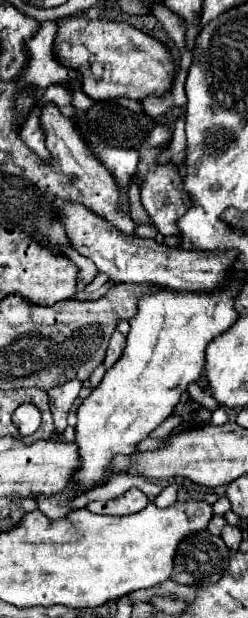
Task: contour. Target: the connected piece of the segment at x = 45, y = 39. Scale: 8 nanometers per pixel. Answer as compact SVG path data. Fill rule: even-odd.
M45 21L41 23L41 29L37 35L27 43L29 51L29 65L19 80L18 88L28 85L37 85L41 89L55 85L55 83L67 83L73 87L73 105L79 111L87 111L95 105L91 97L87 97L81 91L81 81L77 79L77 71L61 65L53 53L53 41L57 35L57 21Z

